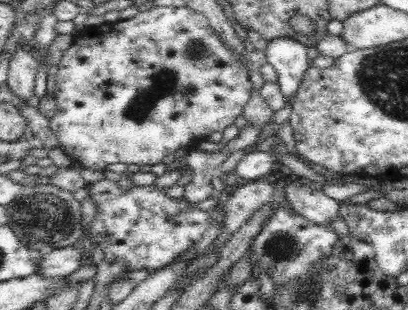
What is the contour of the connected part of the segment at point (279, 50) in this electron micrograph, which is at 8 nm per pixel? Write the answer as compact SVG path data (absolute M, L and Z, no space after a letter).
M276 38L268 41L266 46L267 62L276 70L276 81L286 101L295 97L306 69L310 67L306 49L306 46L291 38Z

